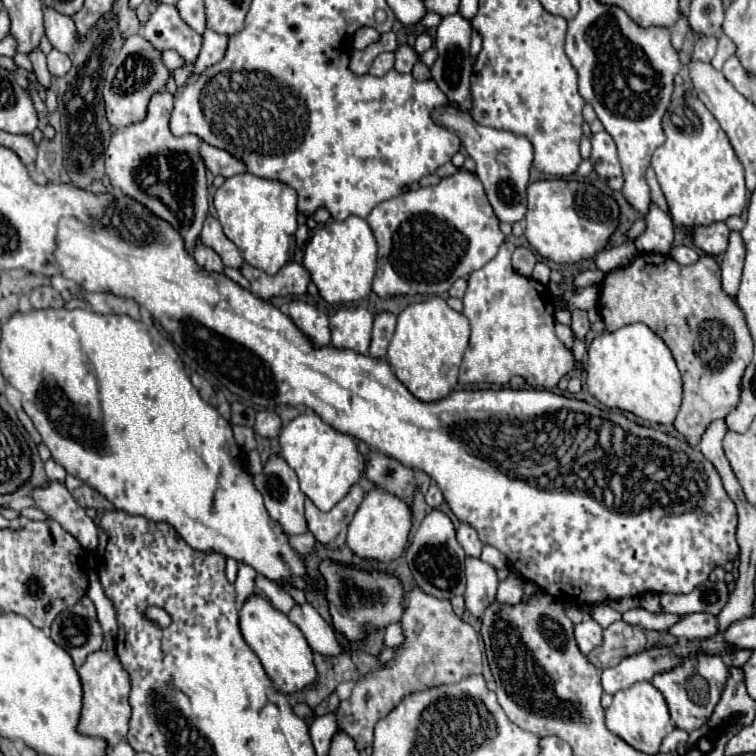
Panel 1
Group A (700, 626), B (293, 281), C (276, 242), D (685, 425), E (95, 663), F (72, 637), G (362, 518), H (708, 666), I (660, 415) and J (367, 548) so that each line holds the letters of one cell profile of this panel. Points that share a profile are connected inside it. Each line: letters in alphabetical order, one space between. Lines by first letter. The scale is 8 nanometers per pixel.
A
B
C
D
E
F
G J
H
I

